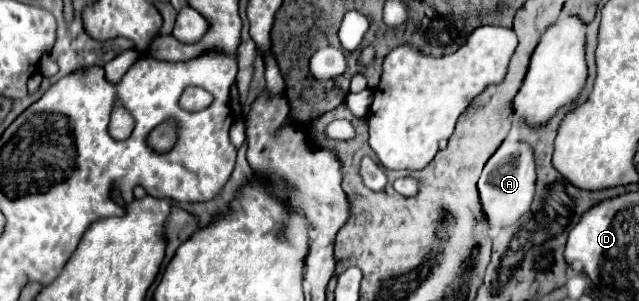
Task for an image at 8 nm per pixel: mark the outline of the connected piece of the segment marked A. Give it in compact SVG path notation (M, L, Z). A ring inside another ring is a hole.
M504 140L500 148L492 154L492 158L486 162L484 172L478 180L478 192L484 206L484 212L488 214L488 222L492 232L498 228L506 228L520 214L528 212L528 206L534 198L534 182L536 182L536 164L534 164L534 152L528 142L522 140Z

